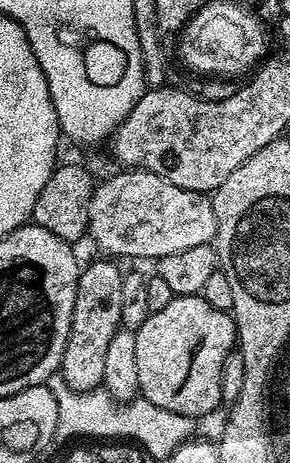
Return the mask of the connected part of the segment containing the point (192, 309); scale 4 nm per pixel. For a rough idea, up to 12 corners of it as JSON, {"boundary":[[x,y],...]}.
{"boundary":[[175,296],[136,330],[138,392],[201,419],[222,401],[230,313]]}

